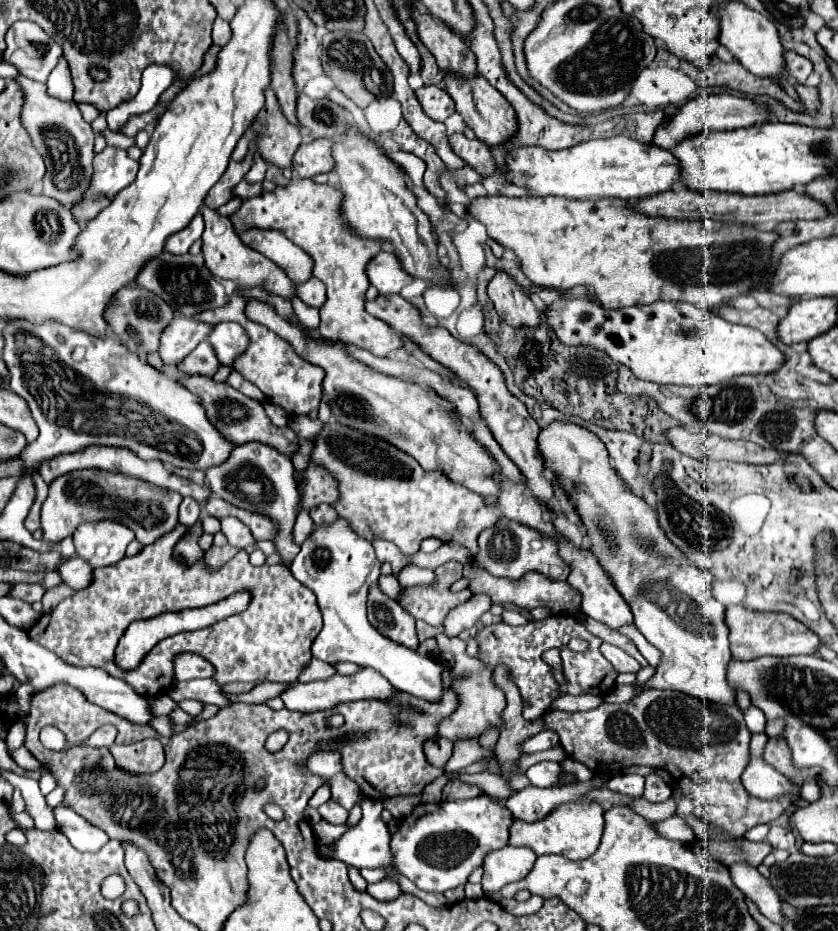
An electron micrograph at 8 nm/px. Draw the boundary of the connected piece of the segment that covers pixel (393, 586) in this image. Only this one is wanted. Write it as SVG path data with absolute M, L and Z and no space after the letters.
M388 574L387 576L381 575L380 578L378 578L378 586L380 586L380 590L382 590L386 596L390 596L390 598L394 598L396 592L400 592L400 590L398 590L400 584L398 584L398 580L396 580L392 574Z

